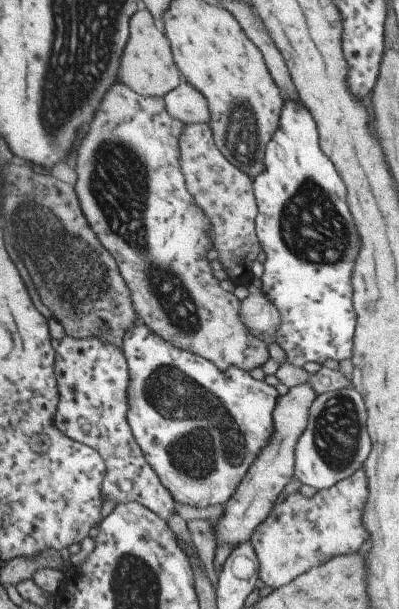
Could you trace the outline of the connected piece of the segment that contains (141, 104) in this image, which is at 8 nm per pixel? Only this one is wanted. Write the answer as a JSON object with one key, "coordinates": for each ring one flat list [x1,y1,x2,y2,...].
{"coordinates":[[117,82,105,94,105,98,103,98,103,102,100,104,99,112,96,112,96,115,89,123,89,132,81,140,81,144,77,149,77,162,74,168,78,176,75,185,76,193,90,227,96,232,101,244,117,261,120,275,129,287,133,308,138,314,139,322,143,322,155,334,169,341,173,346,210,360,223,373,231,365,238,366,244,371,252,371,257,367,262,367,269,360,268,344,253,336,251,331,243,324,243,321,240,319,240,300,233,293,225,291,219,285,220,281,215,277,213,269,211,269,211,261,207,259,207,252,213,248,212,240,208,233,208,231,212,230,212,224,210,218,206,217,206,214,198,208,193,195,189,192,180,163,179,139,186,126,187,124,173,118,173,115,167,112,163,97,144,97,130,89,125,83]]}

